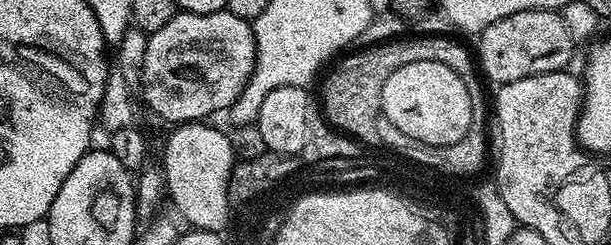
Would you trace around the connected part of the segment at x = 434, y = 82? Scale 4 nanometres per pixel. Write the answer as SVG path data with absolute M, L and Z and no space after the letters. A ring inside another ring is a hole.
M418 61L408 66L400 67L385 79L385 87L379 92L379 104L382 116L402 131L409 135L409 139L419 141L422 145L449 145L462 139L470 125L470 99L465 89L465 83L452 69L445 67L445 63L436 61Z

